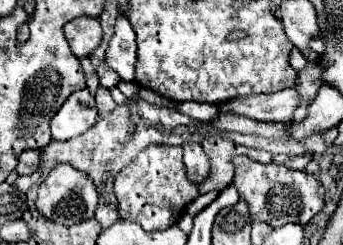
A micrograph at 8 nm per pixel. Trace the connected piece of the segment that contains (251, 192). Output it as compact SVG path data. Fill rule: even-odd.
M248 156L234 158L234 166L236 174L232 184L238 188L240 196L248 202L254 222L266 222L272 228L284 226L288 222L308 224L324 206L324 200L320 196L320 180L314 174L308 174L304 170L290 170L274 162L258 164Z

